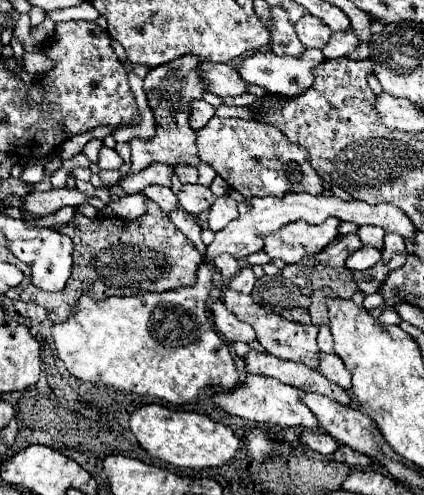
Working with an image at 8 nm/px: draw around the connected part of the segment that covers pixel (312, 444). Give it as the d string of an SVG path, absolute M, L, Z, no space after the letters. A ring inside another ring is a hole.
M303 430L301 432L301 442L307 448L311 448L313 452L319 452L319 454L333 454L339 448L339 442L325 432L307 432L307 430Z

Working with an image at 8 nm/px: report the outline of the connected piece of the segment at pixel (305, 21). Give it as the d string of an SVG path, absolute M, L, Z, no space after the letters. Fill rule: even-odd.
M305 14L303 18L299 18L295 22L295 30L301 44L307 48L323 48L331 38L331 30L311 14Z

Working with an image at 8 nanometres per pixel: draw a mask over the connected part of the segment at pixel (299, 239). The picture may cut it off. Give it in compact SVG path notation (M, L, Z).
M333 218L317 226L299 220L267 236L265 254L269 258L281 258L285 264L299 262L305 254L317 254L331 240L335 240L335 236L339 236L337 226L339 226L339 220L333 220Z

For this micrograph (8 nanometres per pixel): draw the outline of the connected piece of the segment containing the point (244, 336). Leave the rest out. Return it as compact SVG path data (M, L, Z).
M215 300L215 302L211 304L211 314L213 314L213 322L215 322L217 332L223 334L223 338L225 338L227 342L239 340L239 342L247 342L247 344L249 344L249 342L255 340L255 330L253 330L249 324L237 320L237 318L225 308L225 304L223 304L221 300Z

